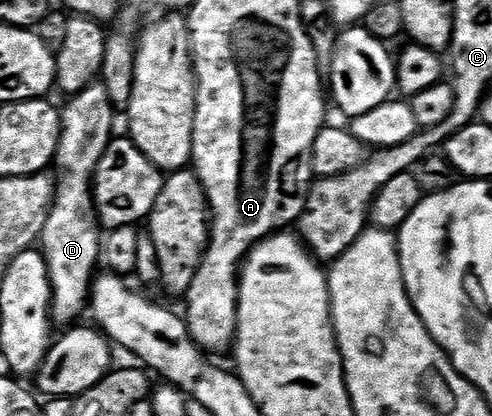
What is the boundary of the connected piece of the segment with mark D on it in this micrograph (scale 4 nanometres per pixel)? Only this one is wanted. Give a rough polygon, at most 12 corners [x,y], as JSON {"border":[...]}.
{"border":[[101,82],[66,101],[41,251],[54,323],[101,264],[95,171],[116,109]]}

